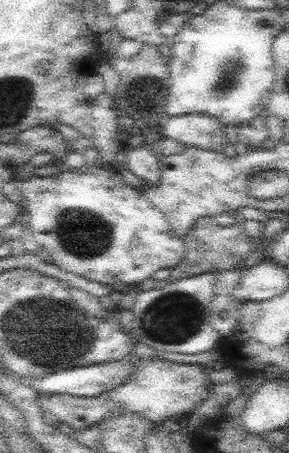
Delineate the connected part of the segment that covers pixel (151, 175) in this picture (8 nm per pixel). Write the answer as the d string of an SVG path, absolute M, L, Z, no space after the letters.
M142 145L138 148L129 148L126 153L128 156L127 166L139 181L148 181L156 185L162 177L160 169L160 156L152 149L152 145Z

